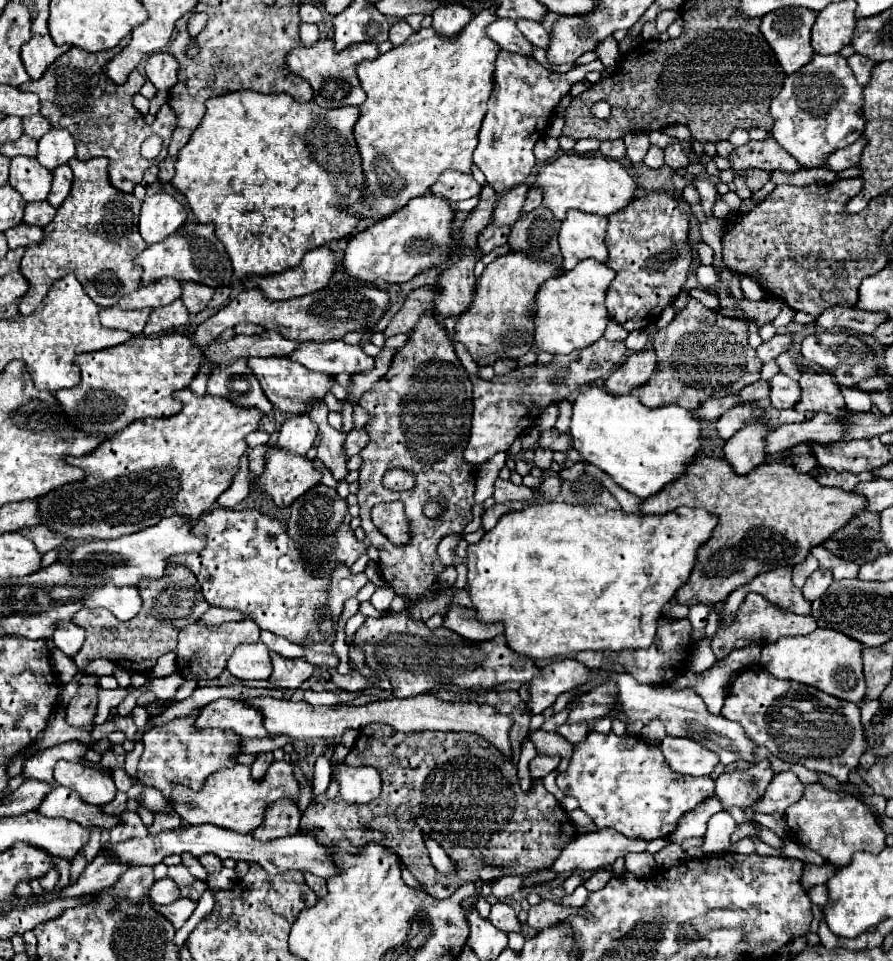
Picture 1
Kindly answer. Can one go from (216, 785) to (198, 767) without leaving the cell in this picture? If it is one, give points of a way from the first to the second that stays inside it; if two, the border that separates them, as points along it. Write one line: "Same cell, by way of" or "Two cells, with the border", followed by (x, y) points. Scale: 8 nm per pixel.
Two cells, with the border (172, 797), (174, 785), (186, 786), (192, 789), (192, 791), (199, 791), (208, 780), (208, 777), (211, 777), (216, 771), (235, 767), (238, 763)

